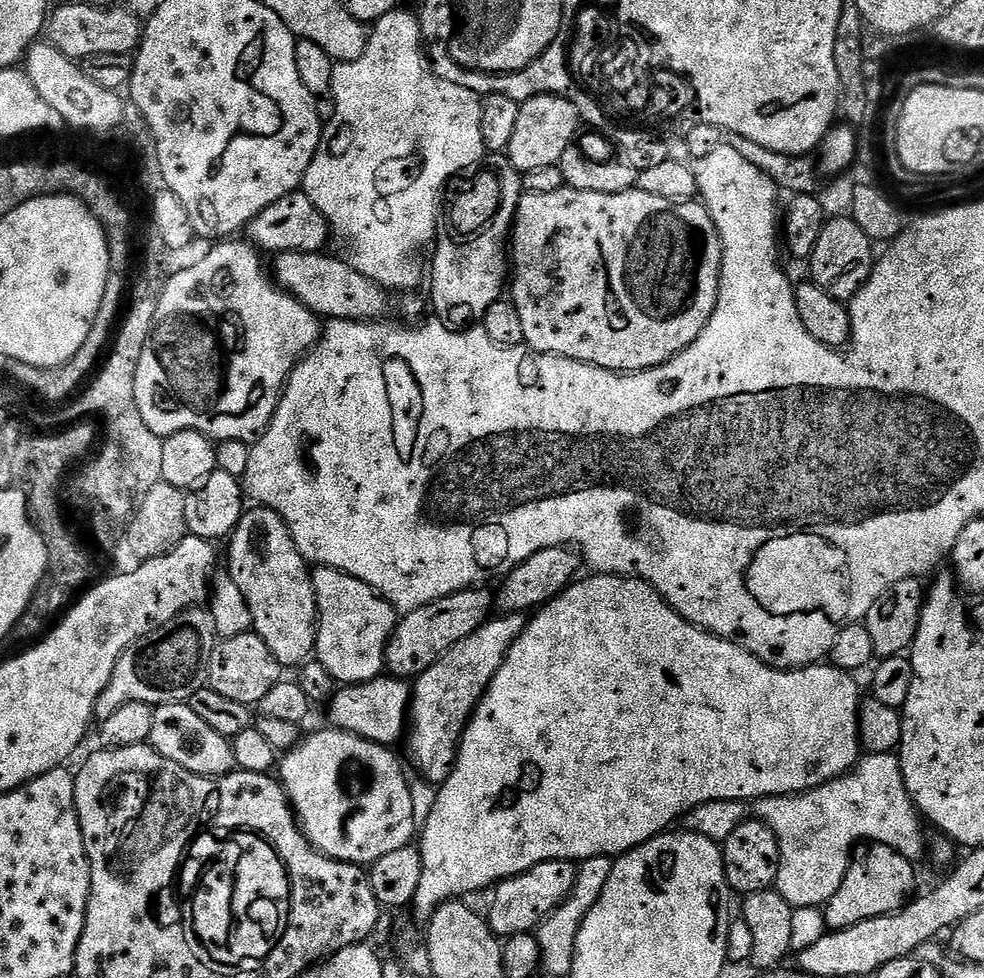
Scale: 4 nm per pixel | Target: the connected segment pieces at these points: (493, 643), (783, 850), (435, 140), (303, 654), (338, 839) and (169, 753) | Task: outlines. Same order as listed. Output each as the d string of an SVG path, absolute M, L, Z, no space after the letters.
M500 614L497 617L497 620L496 617L489 619L477 632L470 634L470 638L462 638L458 646L450 646L450 650L446 650L430 670L415 677L411 685L412 703L406 725L408 756L420 771L417 773L433 786L444 784L451 774L468 720L526 623L520 614Z
M876 752L863 755L852 770L839 778L795 796L766 796L755 801L755 819L760 820L778 838L779 866L775 891L793 910L823 907L838 892L851 860L851 850L860 843L873 842L890 846L912 863L919 863L928 854L928 838L920 826L912 796L906 790L899 757L895 753Z
M397 10L386 14L381 20L376 21L375 24L371 25L370 31L368 32L368 45L366 50L362 54L362 58L358 58L354 62L346 62L345 64L337 63L332 70L332 115L330 119L323 125L322 135L320 137L320 145L318 150L314 154L314 158L310 162L310 166L306 170L304 175L304 182L302 185L302 191L304 191L310 198L310 202L314 202L316 209L323 214L326 219L328 219L329 229L333 233L336 232L341 236L342 239L348 243L348 253L346 253L347 259L351 264L356 267L359 272L366 274L366 278L370 278L376 284L381 284L385 290L393 290L392 288L404 288L400 290L416 290L420 284L420 260L416 257L416 252L420 252L424 248L424 244L431 245L436 239L436 233L438 231L438 209L442 204L442 193L445 191L446 185L453 178L459 177L461 173L465 170L471 170L476 167L479 160L483 160L486 155L486 149L484 147L484 139L482 138L482 100L481 97L477 96L476 93L466 90L466 86L454 86L454 82L446 82L442 78L438 78L432 73L429 61L426 59L426 52L424 56L425 49L422 47L422 41L420 39L420 22L415 11L403 12L403 10Z
M252 506L245 510L227 544L226 572L250 606L252 631L270 646L270 654L281 666L295 669L316 651L318 617L309 561L298 550L286 521L273 508Z
M331 726L325 729L325 732L316 732L313 736L305 735L299 744L283 753L278 764L278 779L292 801L292 811L296 813L305 838L313 848L331 860L371 866L385 854L412 844L417 835L418 822L414 818L409 777L404 777L391 747Z
M188 703L155 705L152 717L154 722L150 726L147 743L155 752L162 754L162 758L170 758L170 762L178 762L178 766L199 776L228 776L231 772L237 771L231 739L218 734L218 730L211 728L207 722L202 722L202 718L198 718L198 714L194 714L194 710Z

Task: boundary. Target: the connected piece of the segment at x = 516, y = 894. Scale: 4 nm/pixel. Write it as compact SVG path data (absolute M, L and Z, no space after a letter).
M551 860L542 862L522 874L501 880L491 893L486 919L497 938L507 938L535 933L543 917L552 913L556 907L572 892L576 881L577 865L570 860Z

